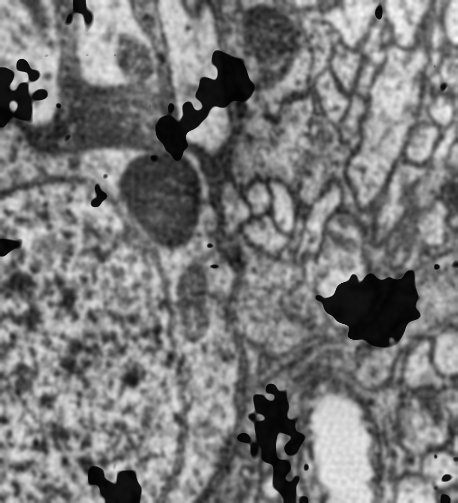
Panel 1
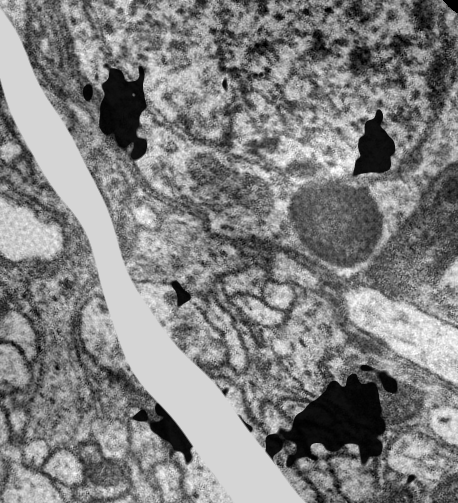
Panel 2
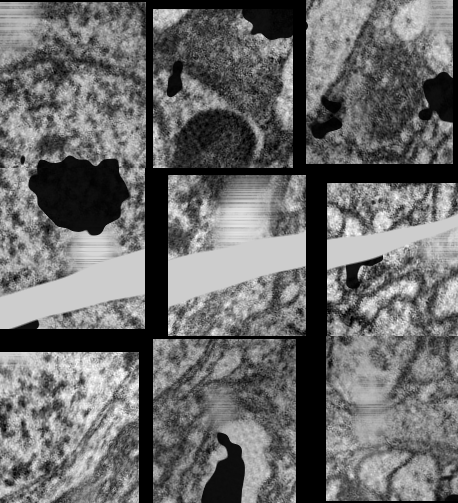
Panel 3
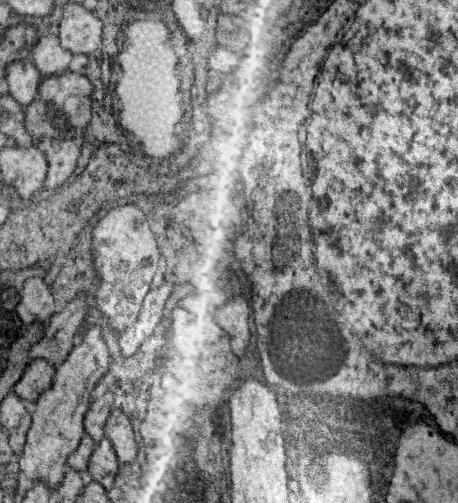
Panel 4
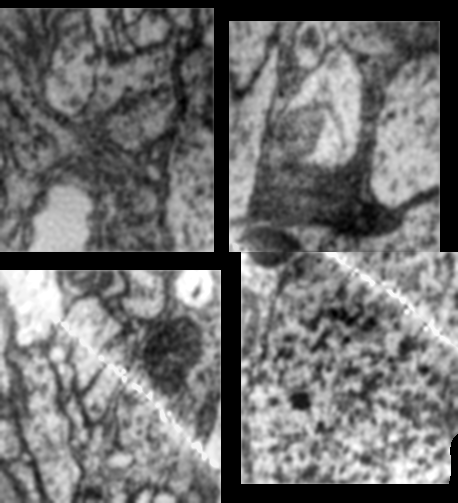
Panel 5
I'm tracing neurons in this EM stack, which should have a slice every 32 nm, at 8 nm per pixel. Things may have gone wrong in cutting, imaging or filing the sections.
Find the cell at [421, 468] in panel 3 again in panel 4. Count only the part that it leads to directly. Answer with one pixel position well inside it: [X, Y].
[24, 167]

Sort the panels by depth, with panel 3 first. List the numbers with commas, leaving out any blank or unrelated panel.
3, 2, 4, 1, 5

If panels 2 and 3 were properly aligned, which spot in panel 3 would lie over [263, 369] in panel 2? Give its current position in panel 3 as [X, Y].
[410, 258]

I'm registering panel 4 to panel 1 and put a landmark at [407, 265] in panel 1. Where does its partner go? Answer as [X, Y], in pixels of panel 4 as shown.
[63, 260]

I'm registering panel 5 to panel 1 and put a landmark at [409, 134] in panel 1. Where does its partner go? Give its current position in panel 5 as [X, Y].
[18, 430]

